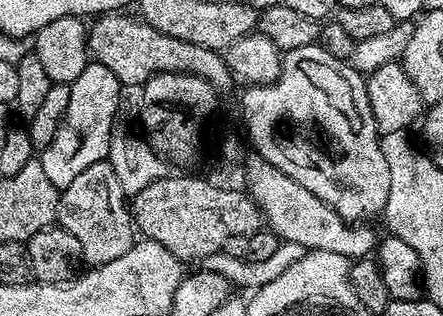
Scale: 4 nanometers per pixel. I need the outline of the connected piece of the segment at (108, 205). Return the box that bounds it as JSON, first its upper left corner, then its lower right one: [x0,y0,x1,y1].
[57,159,136,265]

